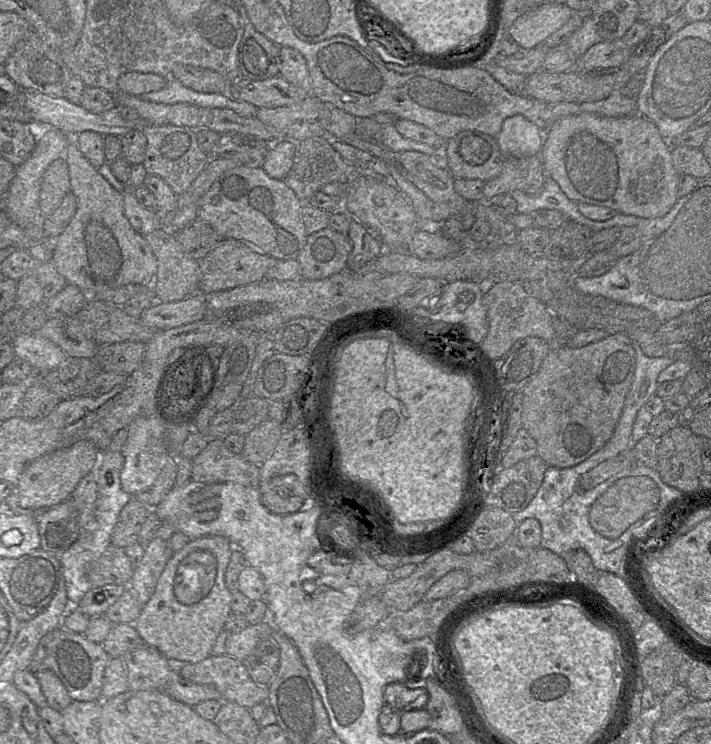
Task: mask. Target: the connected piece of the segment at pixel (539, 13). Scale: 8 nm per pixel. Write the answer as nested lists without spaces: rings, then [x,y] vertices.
[[[547,3],[521,15],[508,29],[508,34],[518,43],[521,50],[529,50],[559,30],[573,15],[565,4]]]

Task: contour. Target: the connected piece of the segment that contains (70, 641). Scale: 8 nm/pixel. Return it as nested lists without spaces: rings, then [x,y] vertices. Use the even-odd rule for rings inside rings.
[[[60,626],[41,639],[32,657],[29,670],[34,674],[42,670],[54,672],[72,700],[102,702],[103,676],[109,659],[110,656],[102,644],[91,642],[83,634],[71,632]]]

